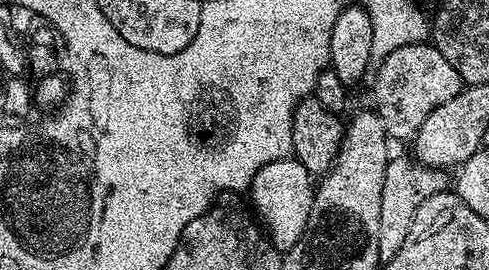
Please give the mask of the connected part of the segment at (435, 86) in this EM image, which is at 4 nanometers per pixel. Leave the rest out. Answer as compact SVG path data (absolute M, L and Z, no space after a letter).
M430 42L406 43L401 49L393 49L393 53L382 56L383 63L374 72L375 103L374 110L379 112L388 136L392 140L414 140L421 129L425 117L437 109L437 105L445 105L445 101L453 101L457 93L464 89L463 78L445 61L445 57Z

